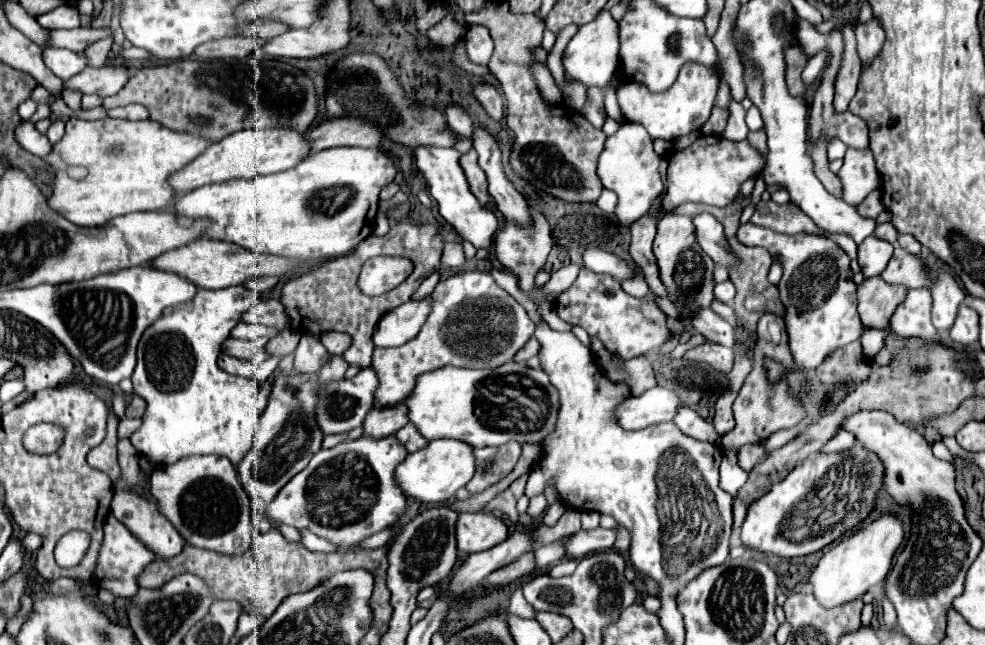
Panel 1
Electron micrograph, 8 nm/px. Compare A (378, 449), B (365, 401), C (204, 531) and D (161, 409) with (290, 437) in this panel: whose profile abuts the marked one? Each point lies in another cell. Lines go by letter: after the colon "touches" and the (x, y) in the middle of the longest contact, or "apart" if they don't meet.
A: touches (290, 478)
B: touches (316, 400)
C: touches (244, 488)
D: touches (260, 416)

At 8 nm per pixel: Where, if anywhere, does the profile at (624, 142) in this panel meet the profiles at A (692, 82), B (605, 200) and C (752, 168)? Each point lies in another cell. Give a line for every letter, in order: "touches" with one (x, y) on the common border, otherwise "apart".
A: touches (643, 128)
B: touches (616, 197)
C: touches (662, 183)

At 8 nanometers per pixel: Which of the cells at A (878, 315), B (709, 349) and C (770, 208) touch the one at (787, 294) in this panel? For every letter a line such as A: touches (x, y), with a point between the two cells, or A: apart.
A: touches (857, 309)
B: apart
C: touches (786, 233)

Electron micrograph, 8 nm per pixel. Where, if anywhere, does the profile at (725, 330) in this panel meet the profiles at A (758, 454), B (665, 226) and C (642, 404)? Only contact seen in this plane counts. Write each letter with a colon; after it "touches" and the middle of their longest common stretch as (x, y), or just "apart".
A: apart
B: touches (696, 316)
C: apart

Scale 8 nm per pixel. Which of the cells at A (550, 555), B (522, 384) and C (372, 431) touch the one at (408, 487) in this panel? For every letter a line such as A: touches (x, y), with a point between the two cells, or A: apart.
A: apart
B: touches (453, 439)
C: apart

